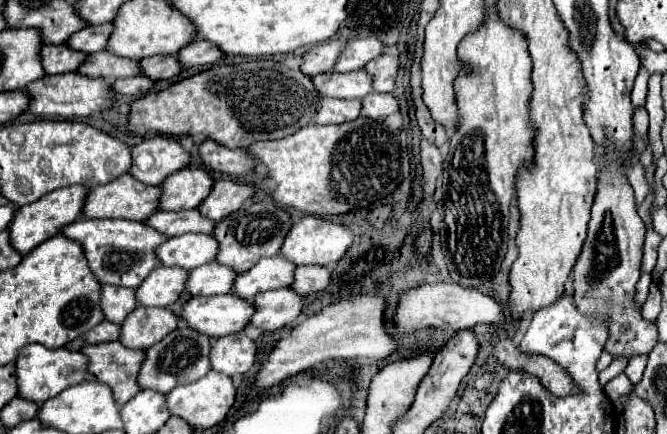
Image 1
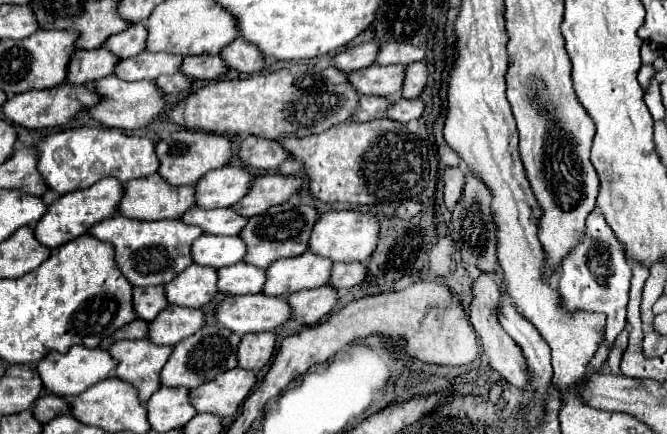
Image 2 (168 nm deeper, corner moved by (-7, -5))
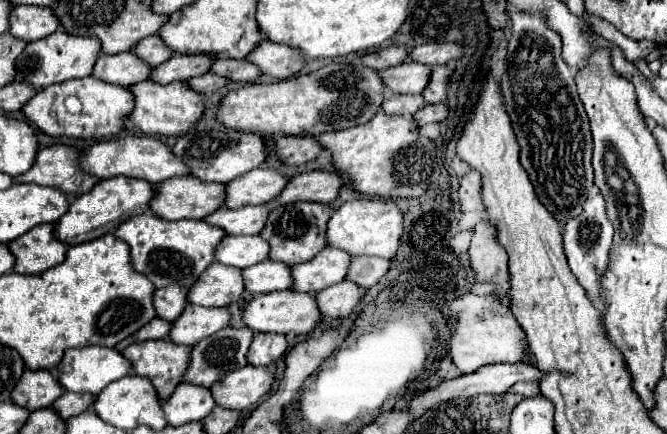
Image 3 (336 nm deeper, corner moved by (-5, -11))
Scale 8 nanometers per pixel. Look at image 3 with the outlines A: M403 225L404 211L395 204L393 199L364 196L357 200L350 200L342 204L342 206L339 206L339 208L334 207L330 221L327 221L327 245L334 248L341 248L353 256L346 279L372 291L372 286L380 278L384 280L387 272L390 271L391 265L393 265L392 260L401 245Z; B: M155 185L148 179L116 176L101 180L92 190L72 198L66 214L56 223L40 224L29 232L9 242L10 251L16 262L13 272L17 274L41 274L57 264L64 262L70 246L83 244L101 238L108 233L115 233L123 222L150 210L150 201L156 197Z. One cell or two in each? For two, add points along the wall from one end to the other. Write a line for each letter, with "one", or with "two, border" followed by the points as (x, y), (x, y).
A: two, border (353, 257), (374, 255), (391, 260)
B: two, border (55, 223), (54, 235), (62, 242), (70, 245)

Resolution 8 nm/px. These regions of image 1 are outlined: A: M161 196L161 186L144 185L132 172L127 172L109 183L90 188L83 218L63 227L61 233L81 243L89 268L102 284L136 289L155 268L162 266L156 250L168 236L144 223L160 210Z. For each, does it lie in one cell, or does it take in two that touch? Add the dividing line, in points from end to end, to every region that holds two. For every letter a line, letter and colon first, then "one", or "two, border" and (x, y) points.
A: two, border (83, 216), (87, 218), (127, 218), (143, 222)

